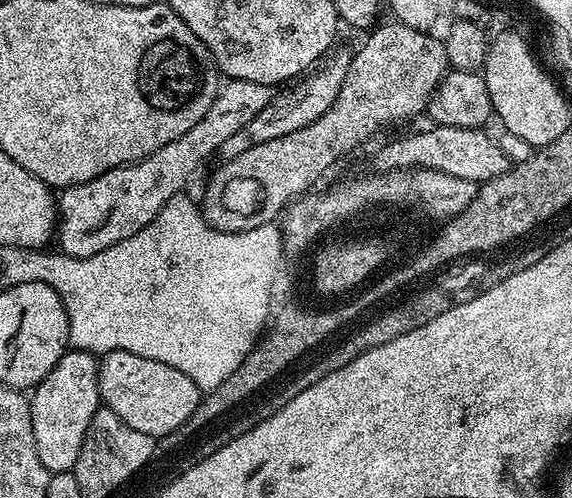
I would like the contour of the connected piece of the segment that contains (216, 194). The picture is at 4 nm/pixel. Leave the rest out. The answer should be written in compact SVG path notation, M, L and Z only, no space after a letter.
M390 19L387 25L381 25L382 24L379 24L377 27L371 28L369 32L365 34L365 37L367 36L366 42L364 42L358 50L353 50L350 58L350 66L344 75L344 83L340 87L340 95L336 95L332 107L321 119L314 121L308 127L300 127L300 131L292 131L292 135L280 135L280 139L268 139L268 143L256 143L256 147L248 147L248 151L243 151L240 155L236 155L235 157L221 162L223 165L211 175L210 182L206 185L206 194L203 195L202 201L200 200L200 212L202 217L213 229L228 231L229 233L239 233L240 231L252 231L252 227L260 227L261 225L277 222L283 210L285 210L291 202L295 201L297 197L313 190L315 186L317 186L314 184L316 184L345 153L350 153L357 145L364 144L373 133L378 133L381 129L388 128L389 125L398 125L401 121L410 121L413 117L420 116L421 113L423 116L423 114L427 112L436 87L448 72L445 40L443 40L441 36L433 37L433 32L408 27L397 19Z

